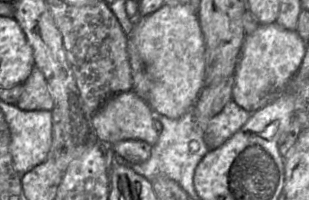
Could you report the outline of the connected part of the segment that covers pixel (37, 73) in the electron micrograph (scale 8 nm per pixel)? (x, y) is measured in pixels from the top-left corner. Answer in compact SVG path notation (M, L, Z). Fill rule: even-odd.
M35 66L23 83L23 92L16 103L25 111L49 110L53 108L53 98L44 74Z

